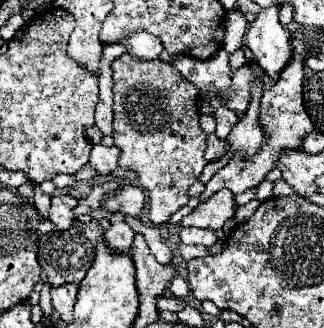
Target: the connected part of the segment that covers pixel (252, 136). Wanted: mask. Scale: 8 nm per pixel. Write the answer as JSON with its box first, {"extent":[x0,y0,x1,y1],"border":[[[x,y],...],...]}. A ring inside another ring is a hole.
{"extent":[228,83,262,159],"border":[[[252,83],[250,87],[250,107],[246,111],[246,115],[234,125],[234,129],[228,135],[228,143],[230,143],[230,151],[238,151],[244,153],[246,159],[258,153],[258,147],[262,145],[262,127],[258,125],[258,105],[256,103],[256,93],[262,93],[262,83]]]}

